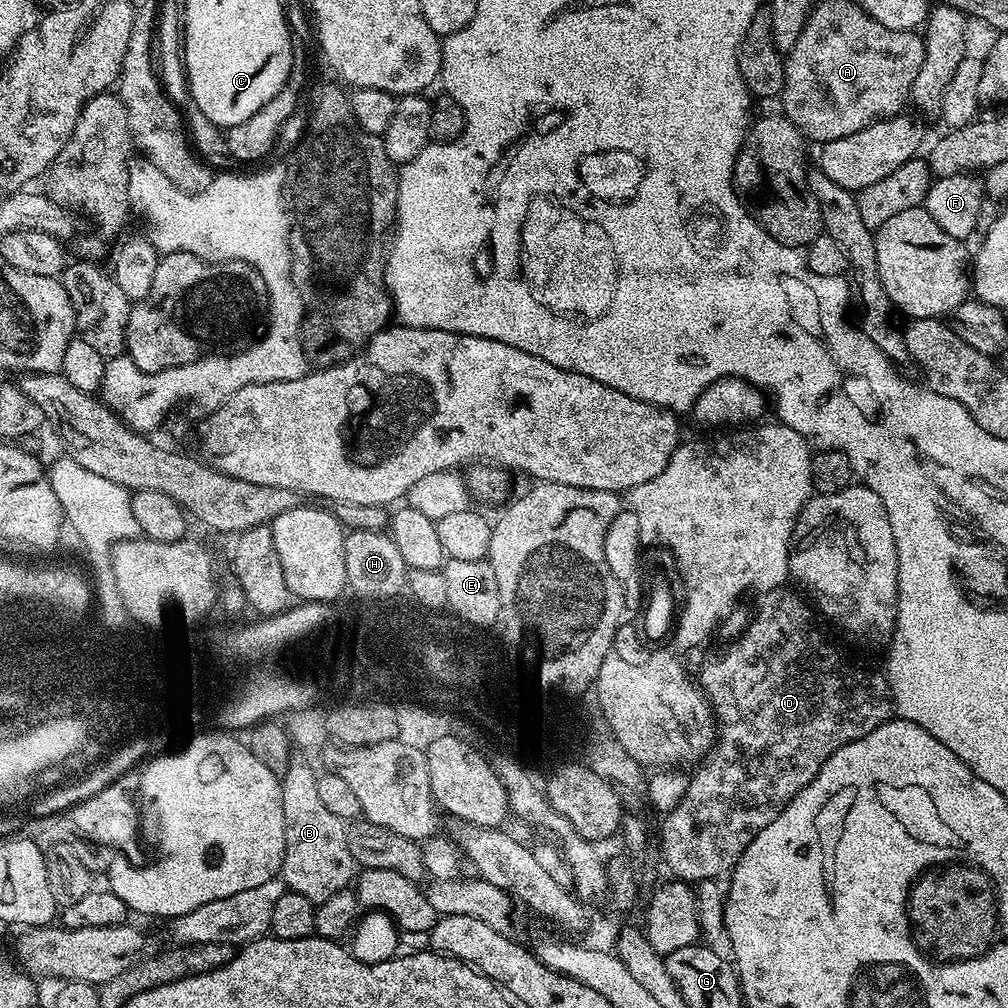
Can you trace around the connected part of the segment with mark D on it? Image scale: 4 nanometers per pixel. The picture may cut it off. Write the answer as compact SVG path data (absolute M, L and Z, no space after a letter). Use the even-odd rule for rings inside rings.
M781 586L759 597L760 609L749 619L747 628L752 634L760 634L760 684L750 686L744 696L734 694L734 722L728 724L726 718L718 721L719 739L714 749L695 769L696 774L691 775L682 802L663 817L660 852L671 875L685 882L727 877L746 846L816 777L830 754L893 719L887 675L879 676L871 667L847 664L844 652L837 645L835 648L816 625L817 617L809 601L796 592ZM786 652L790 652L790 664L782 666L782 660L786 660L782 656L788 656Z

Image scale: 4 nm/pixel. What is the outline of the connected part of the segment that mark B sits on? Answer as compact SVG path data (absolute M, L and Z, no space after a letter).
M294 758L288 764L287 770L281 777L283 818L286 822L286 846L284 847L281 879L285 887L303 897L310 898L314 904L321 904L331 895L345 891L356 874L356 863L350 854L348 831L345 821L331 813L318 793L318 772L306 761Z

